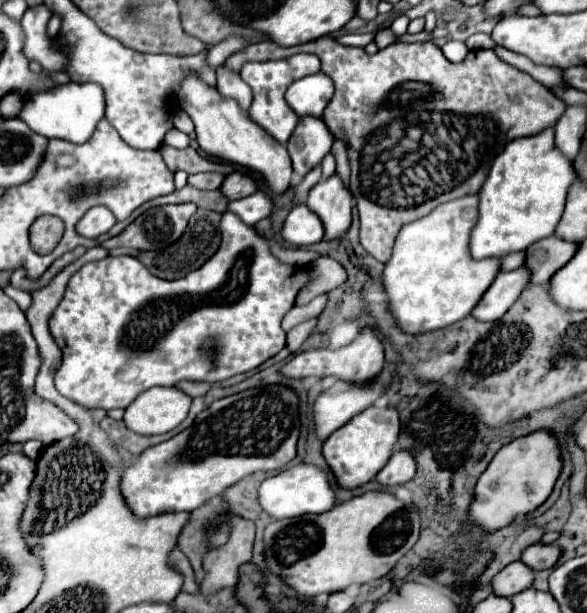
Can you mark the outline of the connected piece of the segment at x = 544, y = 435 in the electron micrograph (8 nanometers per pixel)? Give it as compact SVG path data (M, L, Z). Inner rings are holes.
M548 429L510 441L494 455L488 469L480 475L474 501L470 505L470 517L486 531L506 527L508 523L522 515L528 515L548 499L560 471L562 457L558 437Z

